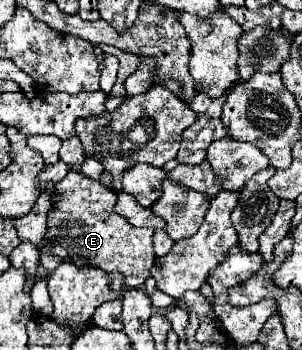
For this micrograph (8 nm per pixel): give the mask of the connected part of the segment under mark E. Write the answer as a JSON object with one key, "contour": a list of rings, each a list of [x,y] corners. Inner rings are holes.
{"contour":[[[70,170],[66,179],[56,187],[60,195],[48,215],[46,239],[56,239],[54,255],[76,263],[88,263],[104,271],[118,271],[124,275],[126,287],[138,287],[150,277],[150,267],[156,261],[152,251],[152,229],[138,229],[122,215],[114,213],[116,193],[108,187],[98,187],[94,179]]]}

